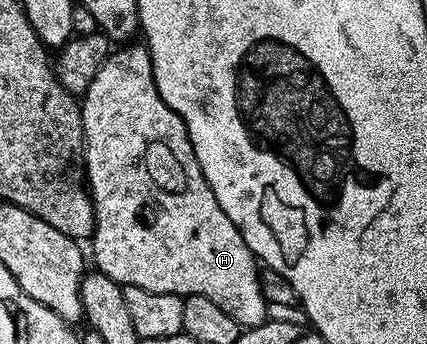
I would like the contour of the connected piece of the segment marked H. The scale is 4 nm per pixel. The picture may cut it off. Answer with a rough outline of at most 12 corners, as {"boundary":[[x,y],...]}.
{"boundary":[[150,48],[81,96],[94,263],[268,319]]}

